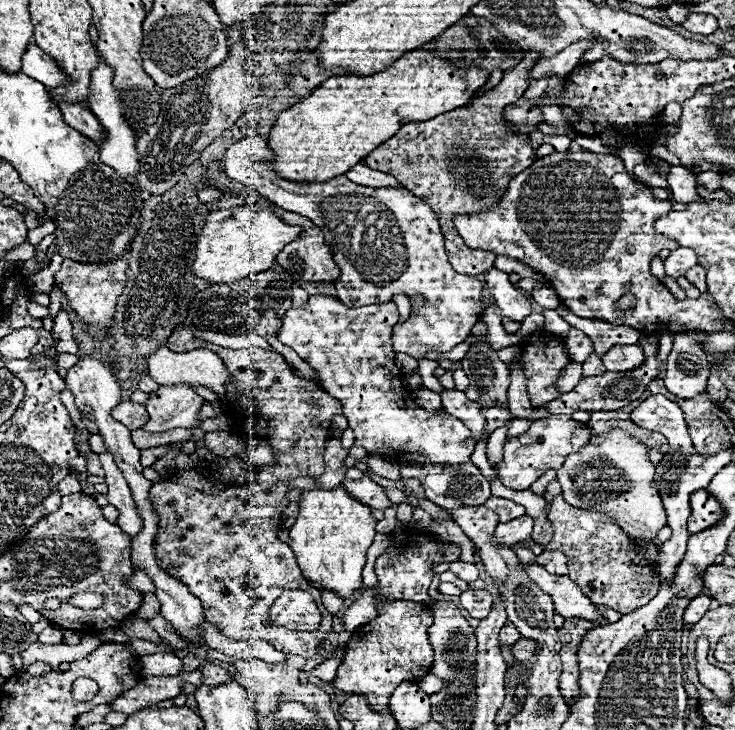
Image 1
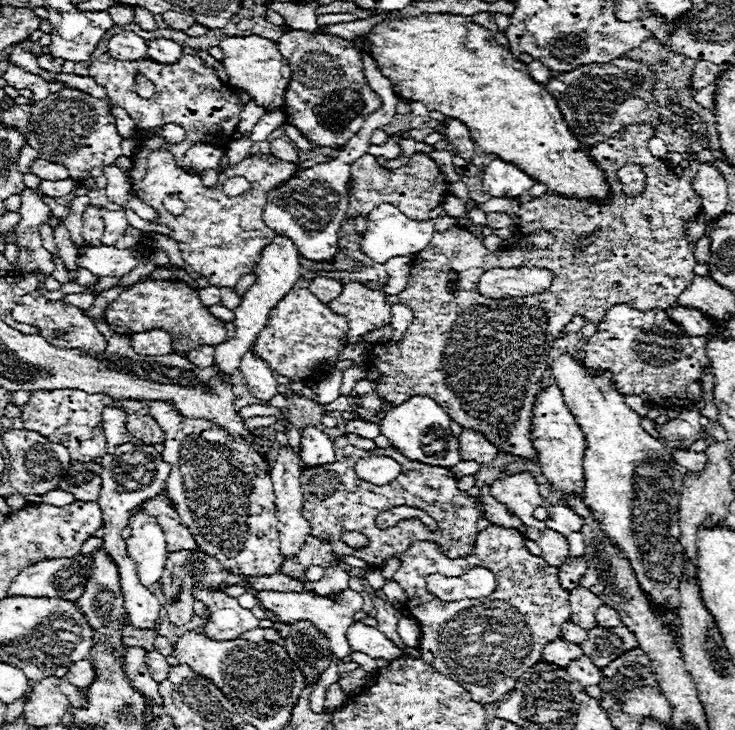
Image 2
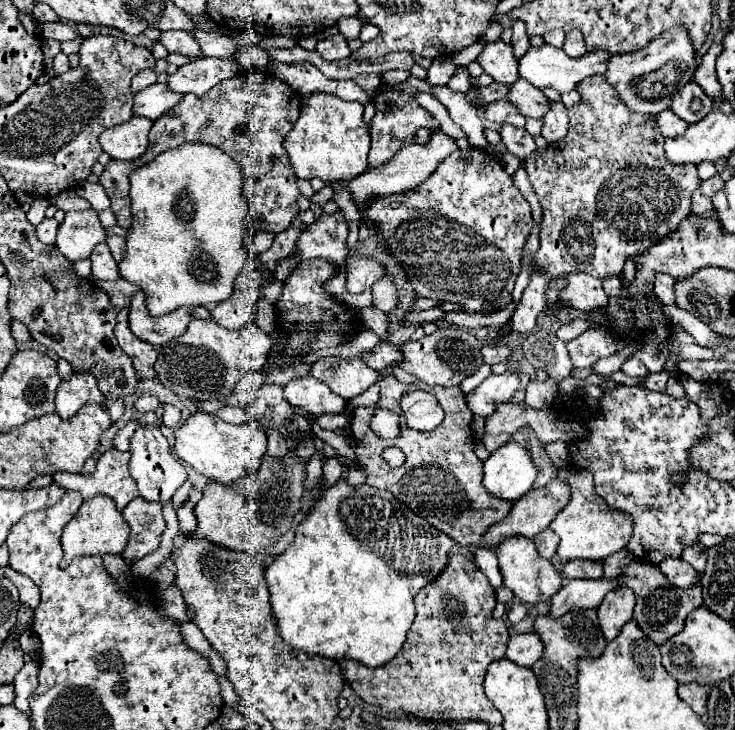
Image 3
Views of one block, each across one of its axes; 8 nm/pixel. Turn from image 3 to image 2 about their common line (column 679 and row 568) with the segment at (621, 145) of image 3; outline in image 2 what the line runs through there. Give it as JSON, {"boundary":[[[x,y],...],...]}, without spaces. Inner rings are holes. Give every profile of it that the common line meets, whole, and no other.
{"boundary":[[[178,550],[178,552],[170,552],[168,560],[166,560],[166,568],[164,574],[160,578],[160,586],[166,598],[164,608],[168,610],[168,620],[176,626],[184,626],[186,622],[190,622],[192,614],[194,614],[194,596],[192,596],[192,588],[210,588],[210,590],[224,590],[226,588],[226,578],[228,578],[228,570],[220,566],[220,562],[214,556],[208,556],[206,552],[198,550]]]}

